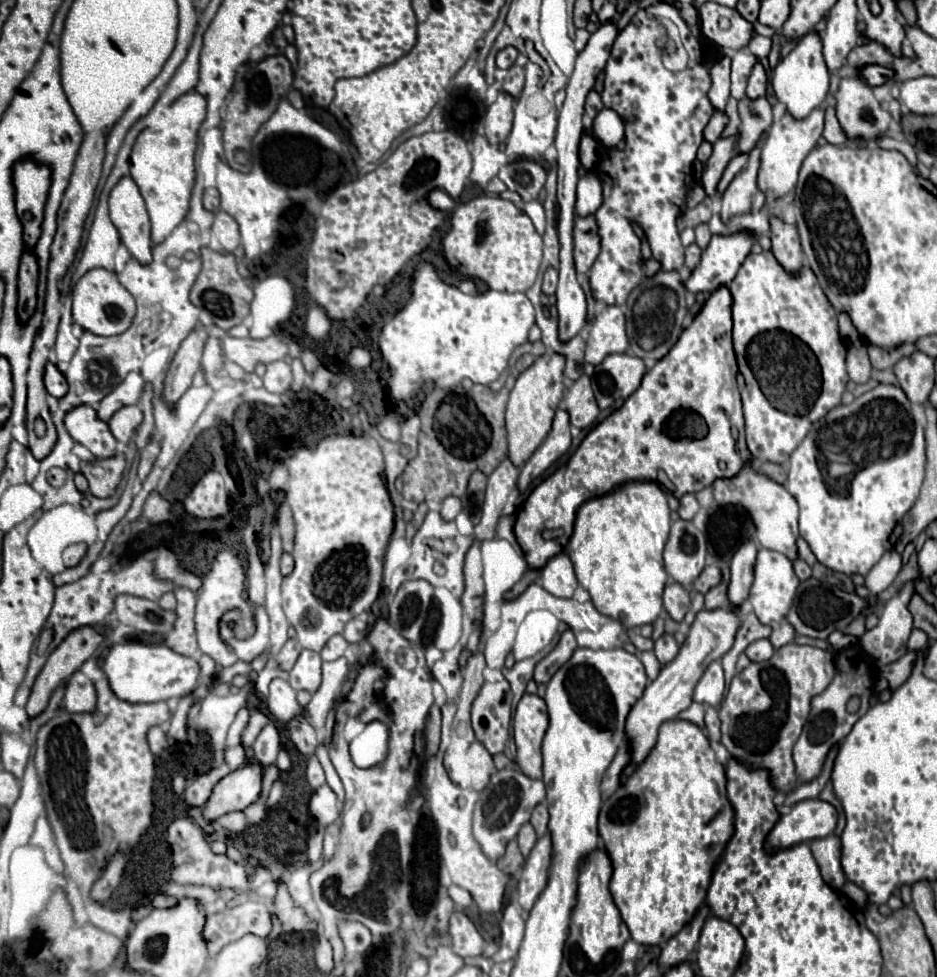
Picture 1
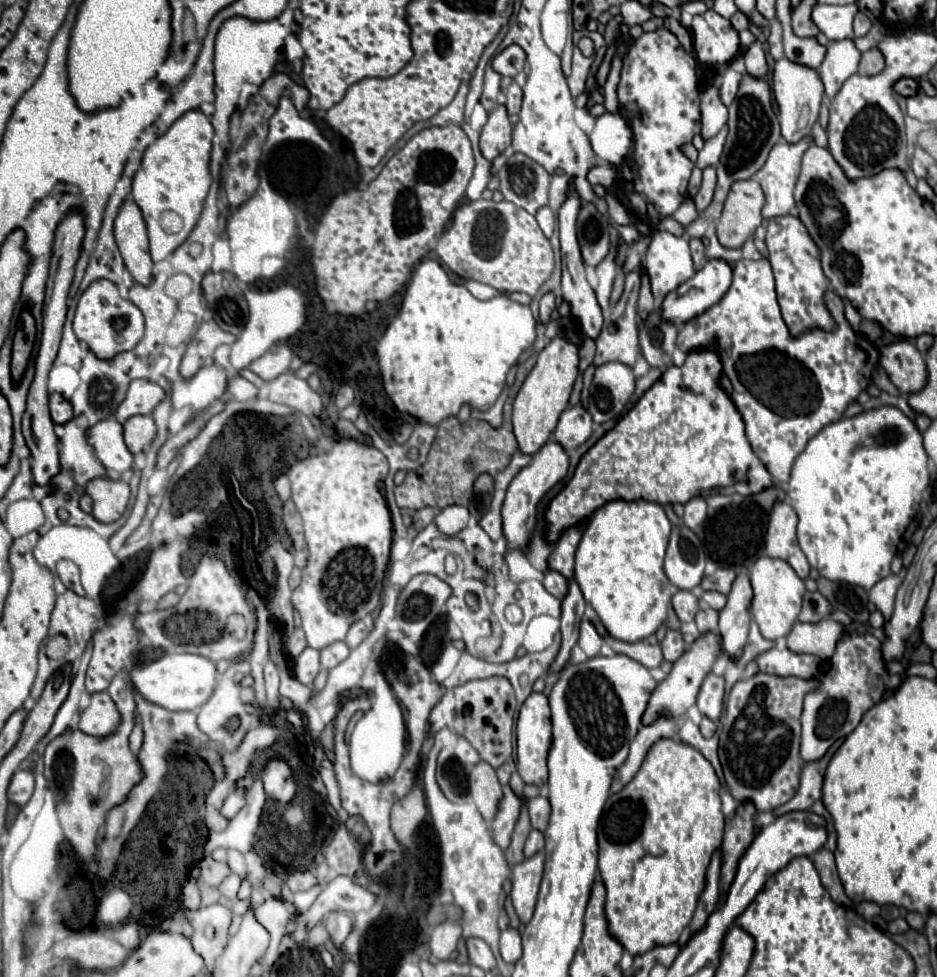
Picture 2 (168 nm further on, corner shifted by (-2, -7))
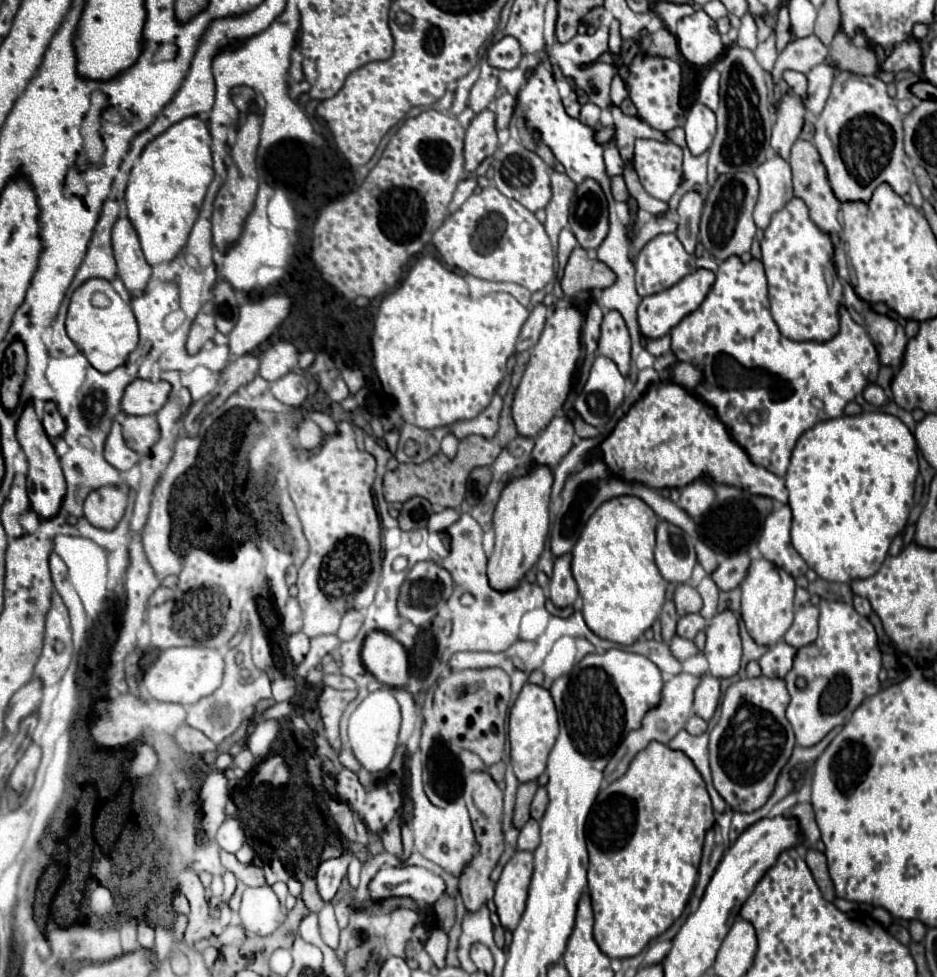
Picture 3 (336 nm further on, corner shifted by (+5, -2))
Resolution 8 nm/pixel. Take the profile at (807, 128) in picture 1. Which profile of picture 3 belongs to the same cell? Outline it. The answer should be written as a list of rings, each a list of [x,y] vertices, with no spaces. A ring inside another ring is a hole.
[[[772,156],[760,168],[756,168],[754,176],[760,182],[760,198],[754,208],[754,222],[758,228],[766,228],[770,216],[786,206],[792,200],[792,180],[790,180],[790,164],[782,156]]]

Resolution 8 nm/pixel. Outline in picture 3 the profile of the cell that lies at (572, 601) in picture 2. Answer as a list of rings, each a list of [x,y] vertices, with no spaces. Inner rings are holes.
[[[564,554],[554,562],[554,574],[550,578],[548,594],[556,608],[566,608],[576,602],[578,588],[570,572],[570,554]]]

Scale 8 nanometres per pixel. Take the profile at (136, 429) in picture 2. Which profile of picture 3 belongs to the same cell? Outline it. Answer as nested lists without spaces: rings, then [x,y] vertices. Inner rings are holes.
[[[126,416],[122,420],[122,434],[128,448],[138,454],[148,454],[152,444],[158,440],[156,416]]]

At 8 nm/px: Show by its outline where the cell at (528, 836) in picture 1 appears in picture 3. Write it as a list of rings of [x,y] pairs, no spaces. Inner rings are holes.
[[[528,820],[528,824],[524,824],[524,828],[520,830],[518,836],[518,850],[534,850],[540,844],[540,828],[536,820]]]

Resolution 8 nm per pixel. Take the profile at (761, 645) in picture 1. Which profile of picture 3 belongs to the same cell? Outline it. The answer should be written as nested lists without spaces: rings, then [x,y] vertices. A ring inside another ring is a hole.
[[[778,642],[768,648],[768,652],[758,660],[758,664],[764,676],[784,678],[792,670],[794,658],[796,658],[796,648],[786,642]]]

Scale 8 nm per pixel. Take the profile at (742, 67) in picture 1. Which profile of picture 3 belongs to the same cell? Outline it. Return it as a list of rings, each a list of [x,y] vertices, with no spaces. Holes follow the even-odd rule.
[[[712,68],[706,74],[706,78],[702,80],[702,84],[700,84],[700,96],[698,96],[698,100],[702,104],[706,104],[708,108],[712,108],[712,110],[718,108],[718,100],[720,100],[720,96],[718,96],[718,82],[720,82],[720,72]]]

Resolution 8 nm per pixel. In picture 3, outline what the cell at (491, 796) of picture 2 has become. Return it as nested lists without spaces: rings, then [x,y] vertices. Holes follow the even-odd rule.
[[[478,770],[478,772],[468,772],[464,780],[464,800],[472,818],[476,842],[480,846],[480,852],[472,858],[472,862],[466,866],[464,874],[460,876],[460,894],[466,904],[466,910],[474,912],[478,910],[484,902],[488,902],[494,896],[494,884],[490,882],[490,872],[498,864],[500,854],[504,852],[504,834],[502,834],[502,806],[504,806],[504,794],[498,788],[498,784],[488,776],[488,772]]]

